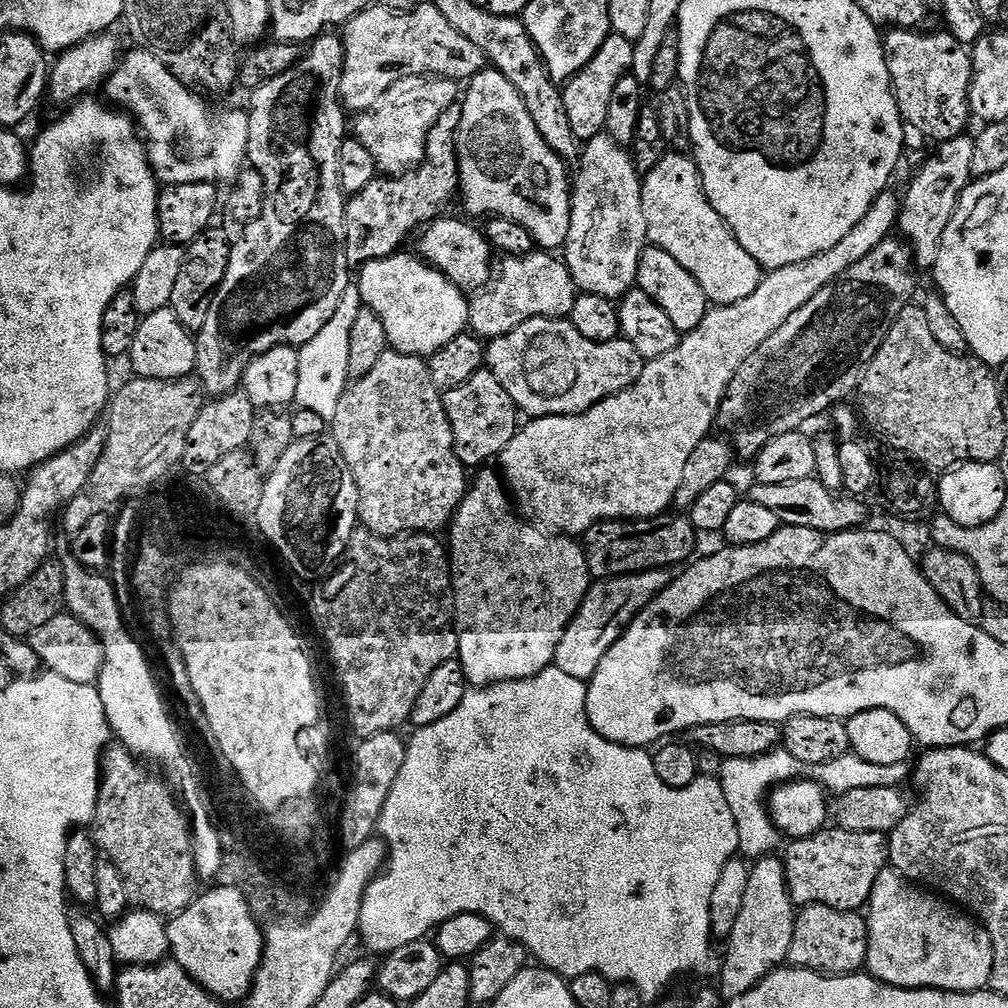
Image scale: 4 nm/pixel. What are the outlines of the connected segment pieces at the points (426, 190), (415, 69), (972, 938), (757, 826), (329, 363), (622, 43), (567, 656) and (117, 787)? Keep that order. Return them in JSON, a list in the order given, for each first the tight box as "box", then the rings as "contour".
[{"box":[347,118,458,261],"contour":[[[441,118],[428,132],[426,159],[419,167],[403,174],[384,174],[373,178],[353,195],[356,196],[353,200],[351,197],[347,201],[350,236],[355,247],[356,244],[360,247],[361,261],[380,260],[383,256],[399,253],[412,231],[415,233],[441,215],[440,208],[447,206],[452,191],[455,193],[458,188],[455,179],[447,180],[444,177],[444,167],[455,148],[452,124],[448,118]]]},{"box":[340,2,486,114],"contour":[[[431,2],[417,3],[408,12],[373,6],[349,20],[342,32],[344,41],[344,71],[340,78],[340,98],[349,113],[361,114],[377,101],[394,82],[404,76],[447,76],[457,82],[467,81],[486,67],[485,49],[478,47],[452,25]]]},{"box":[866,870,996,992],"contour":[[[885,870],[878,874],[874,882],[872,896],[866,905],[866,919],[868,922],[866,968],[876,979],[899,988],[939,988],[942,992],[979,992],[988,988],[994,970],[996,950],[992,945],[992,936],[983,923],[977,922],[947,899],[917,886],[895,870]]]},{"box":[718,750,802,858],"contour":[[[773,750],[761,756],[734,756],[723,761],[718,779],[734,810],[734,818],[738,822],[738,838],[740,852],[748,858],[759,858],[777,851],[776,836],[778,829],[769,816],[769,805],[766,801],[770,793],[779,785],[797,779],[801,775],[802,765],[786,750]]]},{"box":[295,286,362,418],"contour":[[[350,286],[334,310],[334,318],[299,349],[298,388],[295,403],[300,408],[314,410],[314,414],[331,418],[335,416],[350,383],[350,358],[352,357],[352,331],[362,310],[359,287]]]},{"box":[563,34,638,142],"contour":[[[613,34],[606,38],[606,42],[602,42],[598,54],[586,62],[581,72],[563,85],[565,110],[569,114],[570,126],[577,141],[587,142],[605,131],[615,87],[622,77],[633,71],[632,63],[635,60],[638,60],[637,45],[627,35]]]},{"box":[555,568,673,680],"contour":[[[655,568],[649,572],[632,572],[629,576],[613,576],[593,583],[558,642],[555,667],[566,670],[566,674],[574,674],[579,680],[591,680],[598,670],[598,662],[606,658],[610,646],[622,638],[639,612],[652,603],[662,590],[666,590],[673,579],[669,569]]]},{"box":[94,747,198,914],"contour":[[[109,747],[102,756],[100,795],[94,807],[96,847],[124,875],[137,905],[159,914],[179,914],[198,895],[189,817],[167,779],[151,776],[128,748],[117,747]]]}]

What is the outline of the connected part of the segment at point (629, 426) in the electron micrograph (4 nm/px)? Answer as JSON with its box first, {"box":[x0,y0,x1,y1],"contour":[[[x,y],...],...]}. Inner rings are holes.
{"box":[498,190,901,534],"contour":[[[892,190],[884,191],[870,206],[870,210],[866,210],[862,222],[858,222],[858,226],[854,226],[854,230],[850,230],[850,234],[846,234],[846,238],[842,238],[842,242],[838,242],[838,246],[834,246],[834,250],[826,250],[822,254],[818,254],[806,262],[798,262],[794,266],[773,268],[761,279],[758,290],[754,290],[754,294],[750,294],[733,304],[709,307],[708,312],[697,328],[693,332],[683,333],[680,337],[680,344],[674,346],[674,350],[670,350],[670,354],[662,354],[657,360],[647,361],[638,382],[631,384],[626,390],[598,402],[593,408],[588,408],[585,412],[564,414],[568,416],[540,416],[537,420],[530,421],[529,424],[527,421],[517,431],[515,438],[510,442],[510,446],[506,446],[506,450],[501,452],[498,457],[499,463],[504,463],[502,476],[507,487],[513,493],[515,493],[514,491],[532,492],[532,508],[541,516],[539,519],[553,524],[553,526],[550,525],[553,529],[564,534],[576,534],[572,532],[587,534],[593,526],[602,523],[603,520],[646,520],[649,516],[659,516],[667,513],[673,507],[678,494],[678,486],[682,486],[682,474],[686,471],[686,464],[690,462],[690,454],[694,454],[694,450],[698,450],[700,443],[709,439],[711,432],[708,431],[711,430],[716,415],[718,417],[721,415],[724,396],[727,395],[728,388],[732,385],[732,379],[740,371],[742,362],[746,362],[746,358],[750,358],[750,354],[754,354],[754,350],[758,350],[758,346],[762,342],[766,342],[766,338],[770,338],[770,334],[774,334],[774,330],[778,330],[778,326],[782,326],[782,322],[786,322],[786,318],[790,318],[790,314],[794,314],[794,310],[802,310],[802,306],[806,306],[806,302],[810,302],[810,298],[814,298],[814,294],[818,294],[822,289],[829,288],[832,284],[837,283],[843,277],[840,275],[847,268],[855,270],[858,262],[862,262],[862,258],[866,258],[866,254],[870,254],[870,250],[874,250],[874,246],[878,246],[883,240],[889,239],[897,227],[901,203],[901,197],[899,195],[895,196]]]}

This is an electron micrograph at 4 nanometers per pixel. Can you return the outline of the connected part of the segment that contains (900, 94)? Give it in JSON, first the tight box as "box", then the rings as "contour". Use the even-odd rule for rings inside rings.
{"box":[883,27,973,142],"contour":[[[893,27],[883,33],[884,54],[888,57],[888,69],[892,75],[892,88],[905,121],[916,128],[924,127],[935,142],[953,140],[965,133],[968,120],[973,119],[972,105],[968,102],[972,85],[972,54],[957,36],[947,30],[932,32],[929,36],[920,30]]]}

